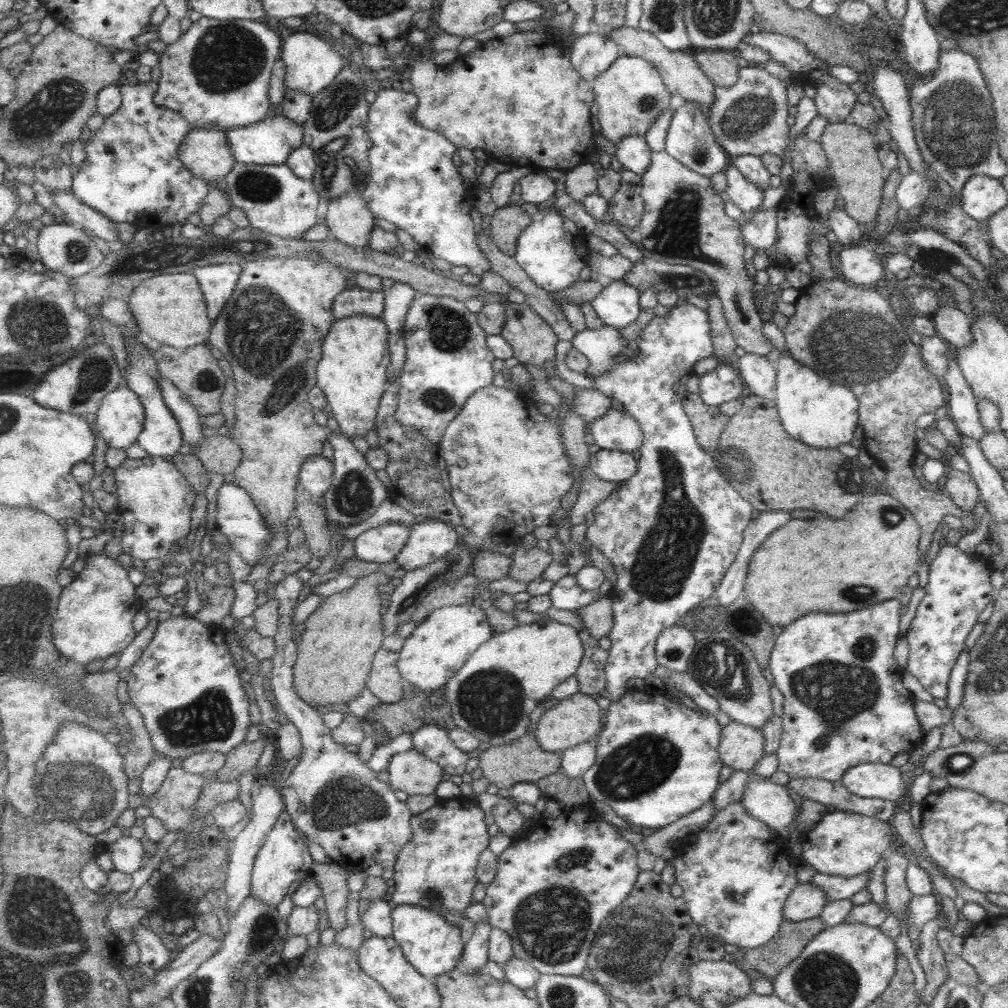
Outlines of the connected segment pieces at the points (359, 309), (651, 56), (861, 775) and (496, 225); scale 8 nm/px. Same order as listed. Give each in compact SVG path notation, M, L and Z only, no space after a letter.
M349 288L337 296L333 304L333 314L337 320L353 315L373 315L373 317L383 319L385 305L385 292Z
M621 26L608 33L617 44L620 44L621 54L633 57L640 57L656 66L657 71L663 77L665 85L673 95L679 95L687 98L689 101L695 101L701 106L709 107L713 104L714 84L701 71L697 60L685 52L673 51L666 48L664 44L649 31L641 30L639 27Z
M857 764L848 768L839 781L847 791L861 798L883 798L896 803L905 803L907 799L901 772L890 764Z
M520 203L498 208L492 216L488 234L495 244L510 257L517 254L521 233L532 223Z

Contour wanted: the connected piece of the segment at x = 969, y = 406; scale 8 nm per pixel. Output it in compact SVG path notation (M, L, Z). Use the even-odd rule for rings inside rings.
M947 341L944 343L947 345L947 363L945 363L947 371L941 376L940 385L945 393L945 402L948 407L947 416L960 435L980 439L985 431L976 410L976 397L965 383L959 367L957 367L957 361L953 355L954 347Z

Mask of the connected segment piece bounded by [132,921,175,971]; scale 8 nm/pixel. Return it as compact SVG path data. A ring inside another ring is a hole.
M144 921L140 922L133 928L133 936L140 948L140 962L151 965L153 970L163 970L173 961L175 954L169 948L165 948L165 944L161 942L161 938L149 930Z

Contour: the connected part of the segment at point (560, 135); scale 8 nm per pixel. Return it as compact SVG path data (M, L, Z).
M541 24L539 28L527 30L526 32L515 32L512 36L505 38L495 37L483 44L479 44L475 50L459 56L456 62L453 62L447 67L437 67L433 62L424 60L415 62L411 70L411 82L413 84L413 93L420 98L419 107L413 113L416 120L424 125L425 128L433 129L448 137L457 145L457 148L480 148L488 156L493 156L503 164L508 164L517 167L533 167L534 169L553 168L559 171L568 172L573 170L579 164L591 162L591 154L598 151L595 144L595 136L597 132L591 127L591 115L595 110L595 96L591 88L591 83L586 81L580 72L572 66L569 54L564 52L563 41L555 40L547 33L547 24Z

